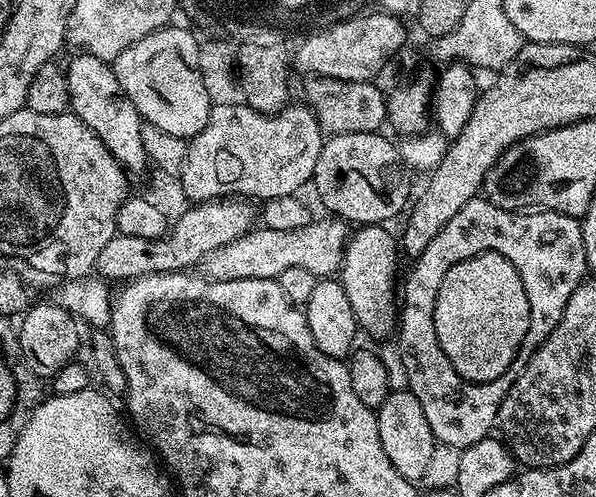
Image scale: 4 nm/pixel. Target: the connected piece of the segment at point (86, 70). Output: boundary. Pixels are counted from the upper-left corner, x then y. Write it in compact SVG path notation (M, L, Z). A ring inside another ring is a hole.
M82 51L74 55L76 57L65 65L71 96L70 112L81 118L99 136L101 143L109 147L109 151L128 174L135 175L143 168L148 168L145 147L141 145L141 127L144 120L139 116L137 107L133 107L129 95L121 91L121 83L117 83L114 68L108 62L97 59L97 55L89 55Z

